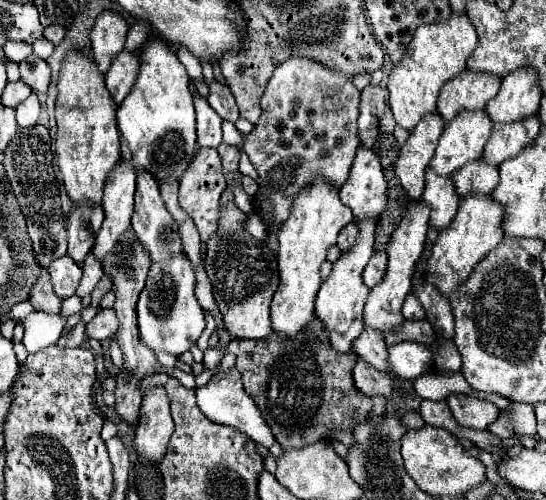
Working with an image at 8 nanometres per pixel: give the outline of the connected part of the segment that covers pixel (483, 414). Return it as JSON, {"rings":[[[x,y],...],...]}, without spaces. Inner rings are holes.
{"rings":[[[450,394],[446,404],[460,426],[474,430],[488,430],[488,426],[494,424],[500,414],[496,404],[466,394]]]}

